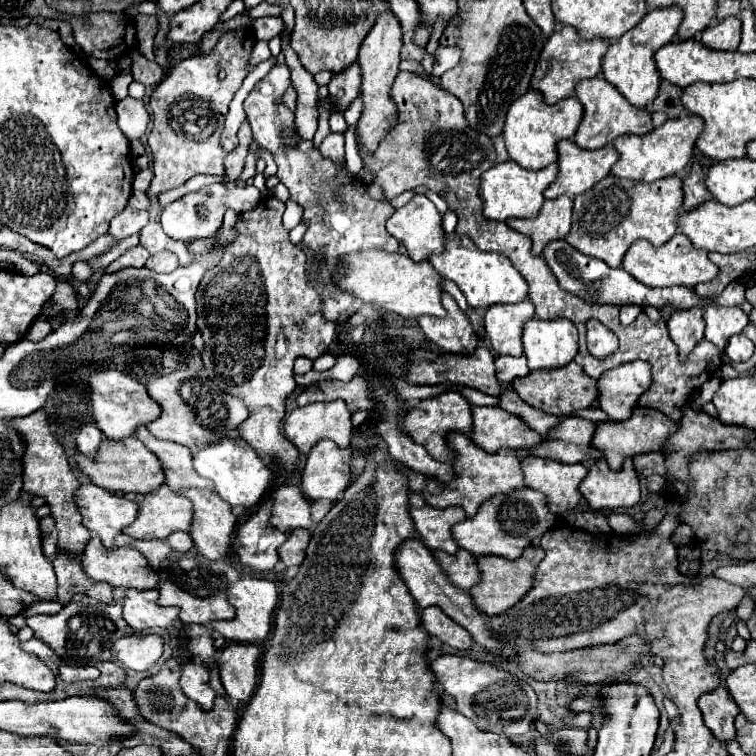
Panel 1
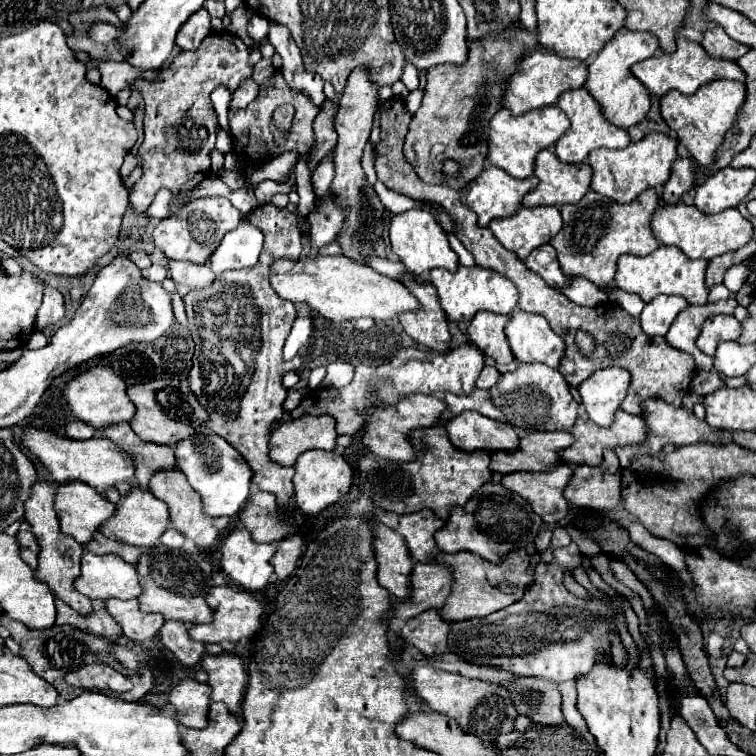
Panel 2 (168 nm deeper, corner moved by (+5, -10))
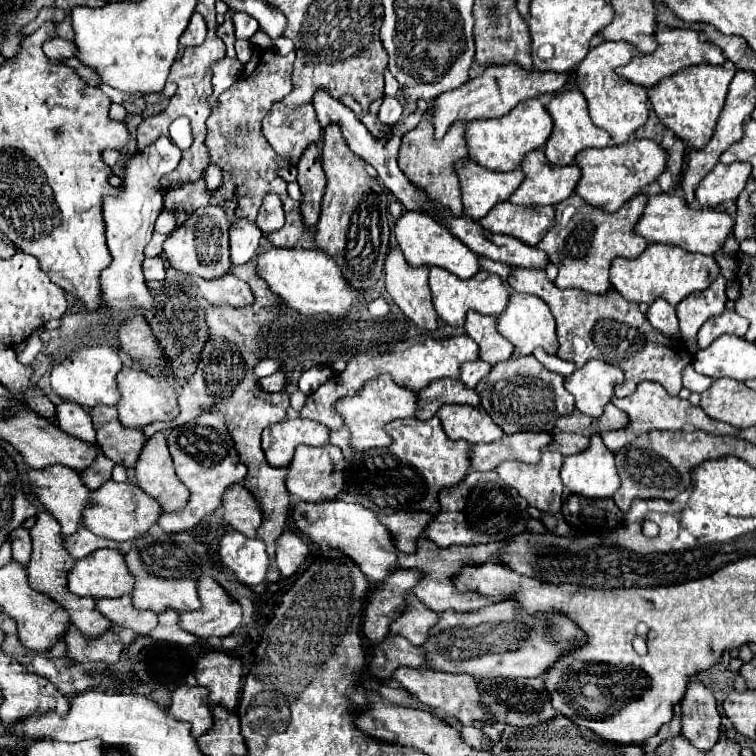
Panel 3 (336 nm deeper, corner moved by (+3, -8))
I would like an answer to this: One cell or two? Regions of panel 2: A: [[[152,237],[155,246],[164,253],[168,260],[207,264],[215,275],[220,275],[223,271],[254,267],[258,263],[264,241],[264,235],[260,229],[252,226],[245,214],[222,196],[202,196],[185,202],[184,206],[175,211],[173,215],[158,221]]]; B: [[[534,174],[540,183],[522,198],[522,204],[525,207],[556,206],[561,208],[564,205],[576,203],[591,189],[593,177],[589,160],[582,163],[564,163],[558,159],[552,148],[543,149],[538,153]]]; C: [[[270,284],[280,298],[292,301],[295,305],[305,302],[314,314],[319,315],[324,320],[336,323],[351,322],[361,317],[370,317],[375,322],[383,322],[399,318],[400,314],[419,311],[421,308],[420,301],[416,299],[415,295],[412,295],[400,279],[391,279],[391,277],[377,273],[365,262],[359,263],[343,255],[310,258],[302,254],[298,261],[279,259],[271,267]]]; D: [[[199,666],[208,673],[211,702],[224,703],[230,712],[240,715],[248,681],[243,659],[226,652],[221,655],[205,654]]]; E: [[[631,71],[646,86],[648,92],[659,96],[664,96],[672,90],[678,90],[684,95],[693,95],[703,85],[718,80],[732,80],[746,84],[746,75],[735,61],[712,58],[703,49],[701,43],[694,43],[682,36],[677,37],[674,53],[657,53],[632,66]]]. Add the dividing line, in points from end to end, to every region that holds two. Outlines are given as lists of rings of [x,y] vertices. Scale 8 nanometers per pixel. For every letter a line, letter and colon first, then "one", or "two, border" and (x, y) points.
A: two, border (244, 217), (237, 226), (223, 235), (207, 257), (207, 263)
B: one
C: one
D: one
E: one

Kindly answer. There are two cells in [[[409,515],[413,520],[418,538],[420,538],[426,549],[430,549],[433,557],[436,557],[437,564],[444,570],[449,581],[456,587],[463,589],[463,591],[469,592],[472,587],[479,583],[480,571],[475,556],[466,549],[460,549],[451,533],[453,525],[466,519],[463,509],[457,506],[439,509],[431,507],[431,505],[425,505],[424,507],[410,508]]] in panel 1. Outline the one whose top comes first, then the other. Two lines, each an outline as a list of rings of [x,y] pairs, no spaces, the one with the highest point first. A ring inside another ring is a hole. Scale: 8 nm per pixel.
[[[425,505],[410,508],[409,515],[416,534],[426,549],[430,549],[431,552],[439,550],[450,554],[458,553],[460,547],[452,537],[451,528],[466,519],[463,509],[457,506],[439,509]]]
[[[458,549],[458,553],[450,554],[445,551],[433,551],[437,564],[444,570],[449,581],[469,592],[480,581],[480,571],[475,556],[466,549]]]

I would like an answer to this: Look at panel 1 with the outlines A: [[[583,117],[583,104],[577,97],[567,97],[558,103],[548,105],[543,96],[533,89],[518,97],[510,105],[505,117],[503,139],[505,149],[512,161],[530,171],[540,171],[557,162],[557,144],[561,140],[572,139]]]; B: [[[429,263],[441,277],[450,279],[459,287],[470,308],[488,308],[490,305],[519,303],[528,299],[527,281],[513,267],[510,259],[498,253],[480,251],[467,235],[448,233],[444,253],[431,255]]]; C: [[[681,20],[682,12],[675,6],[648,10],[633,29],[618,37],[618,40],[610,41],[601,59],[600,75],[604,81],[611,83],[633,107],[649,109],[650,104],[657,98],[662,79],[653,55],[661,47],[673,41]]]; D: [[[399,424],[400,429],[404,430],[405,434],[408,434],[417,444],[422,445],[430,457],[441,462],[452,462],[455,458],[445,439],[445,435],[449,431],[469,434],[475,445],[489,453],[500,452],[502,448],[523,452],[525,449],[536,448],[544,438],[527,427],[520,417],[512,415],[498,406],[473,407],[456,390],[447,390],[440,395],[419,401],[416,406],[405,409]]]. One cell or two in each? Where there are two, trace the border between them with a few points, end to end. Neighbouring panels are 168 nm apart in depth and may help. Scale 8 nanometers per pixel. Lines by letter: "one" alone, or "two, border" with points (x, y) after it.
A: one
B: one
C: one
D: two, border (471, 405), (472, 423), (470, 434)

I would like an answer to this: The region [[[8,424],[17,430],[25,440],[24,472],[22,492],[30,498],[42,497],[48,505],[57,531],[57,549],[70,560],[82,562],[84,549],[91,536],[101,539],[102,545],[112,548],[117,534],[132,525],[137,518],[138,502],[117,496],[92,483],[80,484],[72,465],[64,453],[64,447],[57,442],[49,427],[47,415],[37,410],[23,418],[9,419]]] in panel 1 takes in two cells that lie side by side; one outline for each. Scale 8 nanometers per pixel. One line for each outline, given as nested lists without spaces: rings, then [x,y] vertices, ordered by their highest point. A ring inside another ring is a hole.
[[[37,410],[23,418],[9,419],[8,424],[17,430],[25,440],[24,472],[22,492],[30,498],[42,497],[48,505],[57,531],[57,549],[70,560],[82,562],[84,549],[92,534],[82,525],[81,514],[75,504],[74,493],[79,488],[79,481],[64,453],[64,447],[57,442],[49,427],[47,415]]]
[[[93,482],[80,484],[74,493],[74,500],[82,525],[109,548],[114,547],[115,536],[137,518],[138,502],[117,496]]]

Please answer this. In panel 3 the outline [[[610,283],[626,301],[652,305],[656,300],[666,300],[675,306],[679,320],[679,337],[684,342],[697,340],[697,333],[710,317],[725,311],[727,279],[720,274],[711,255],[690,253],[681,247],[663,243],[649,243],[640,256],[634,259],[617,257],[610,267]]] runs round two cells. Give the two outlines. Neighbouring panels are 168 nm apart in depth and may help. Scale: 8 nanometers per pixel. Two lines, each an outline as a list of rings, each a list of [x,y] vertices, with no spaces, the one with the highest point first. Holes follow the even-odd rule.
[[[649,243],[640,256],[634,259],[617,257],[610,267],[610,283],[626,301],[631,303],[652,305],[656,300],[666,300],[676,306],[690,293],[708,289],[714,278],[720,274],[711,255],[690,253],[681,247],[663,243]]]
[[[719,274],[714,278],[708,289],[690,293],[675,306],[679,320],[679,337],[684,342],[697,340],[697,333],[703,323],[710,317],[720,315],[725,311],[727,299],[727,279]]]

